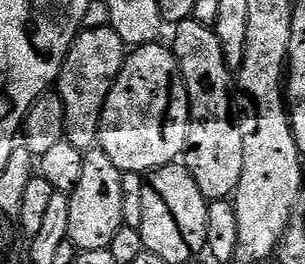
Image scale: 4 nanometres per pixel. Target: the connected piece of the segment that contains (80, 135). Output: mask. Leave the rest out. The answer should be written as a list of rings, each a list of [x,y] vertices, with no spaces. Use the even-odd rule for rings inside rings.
[[[83,28],[74,38],[56,82],[56,92],[62,100],[66,116],[64,140],[72,143],[72,147],[85,151],[98,145],[102,108],[127,56],[128,47],[112,28]]]

